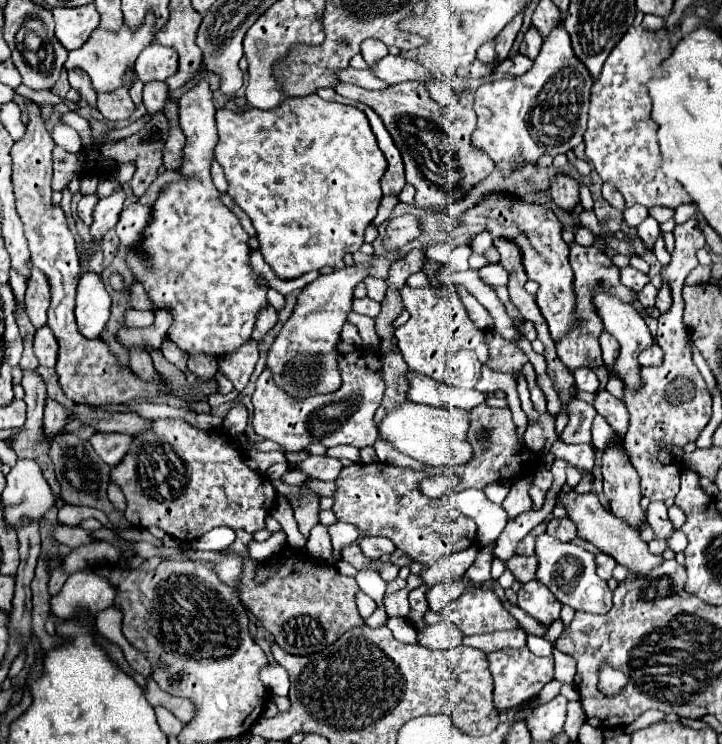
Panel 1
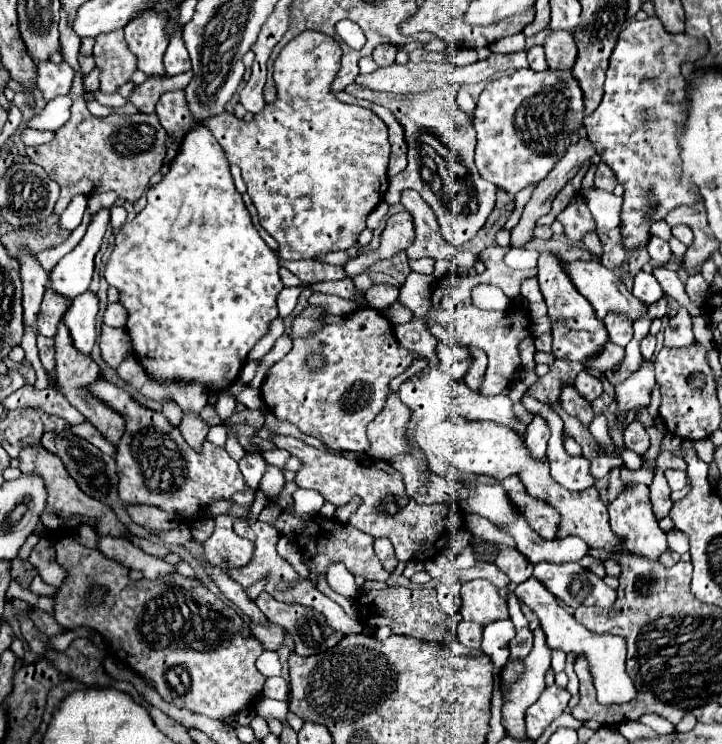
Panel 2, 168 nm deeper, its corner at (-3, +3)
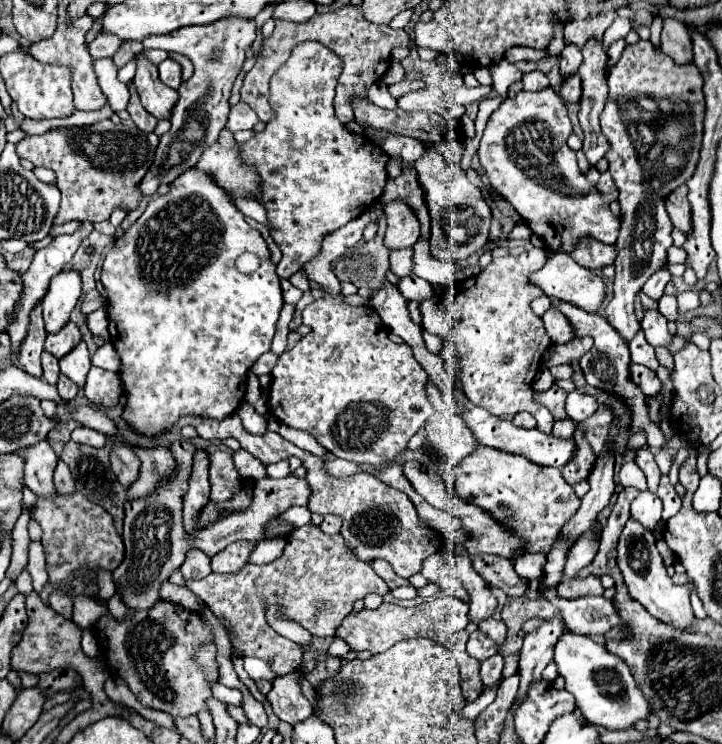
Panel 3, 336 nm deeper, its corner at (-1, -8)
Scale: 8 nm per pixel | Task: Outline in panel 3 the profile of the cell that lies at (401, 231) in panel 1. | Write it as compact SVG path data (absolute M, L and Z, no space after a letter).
M394 200L384 204L386 208L386 220L388 230L384 244L386 248L408 248L412 246L420 236L420 222L414 214L414 210L404 200Z

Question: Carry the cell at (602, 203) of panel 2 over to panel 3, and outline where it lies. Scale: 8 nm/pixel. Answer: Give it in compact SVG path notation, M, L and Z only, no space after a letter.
M546 88L546 90L540 90L540 92L526 92L526 90L522 90L522 92L518 92L514 98L506 98L506 100L500 104L500 108L490 116L490 120L488 120L486 128L484 128L482 142L480 142L480 162L482 162L484 170L486 170L488 180L490 180L490 182L494 184L494 188L514 206L514 210L524 218L524 222L530 226L530 230L532 230L536 236L540 236L542 242L546 244L546 248L552 250L552 252L572 252L574 246L578 244L578 240L582 240L582 238L586 238L586 236L590 236L590 238L594 238L594 240L600 240L602 244L614 244L614 242L618 240L618 232L620 232L620 218L612 214L608 202L602 198L602 194L598 192L596 184L594 184L594 182L588 182L586 176L582 174L582 170L578 168L576 152L570 150L568 144L566 144L566 138L568 138L570 134L572 134L572 124L570 124L566 106L562 104L560 96L558 96L552 88Z

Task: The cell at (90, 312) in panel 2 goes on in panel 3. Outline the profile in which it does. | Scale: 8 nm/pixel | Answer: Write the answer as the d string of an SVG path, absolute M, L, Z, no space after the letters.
M82 340L70 354L66 354L60 360L60 370L62 374L66 374L66 378L70 378L80 390L86 384L86 376L90 370L90 354L86 348L86 342Z

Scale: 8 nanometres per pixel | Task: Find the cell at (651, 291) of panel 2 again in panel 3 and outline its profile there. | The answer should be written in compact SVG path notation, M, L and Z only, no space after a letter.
M646 310L642 320L642 330L646 334L646 340L650 346L664 346L670 348L672 334L668 332L668 320L658 310Z

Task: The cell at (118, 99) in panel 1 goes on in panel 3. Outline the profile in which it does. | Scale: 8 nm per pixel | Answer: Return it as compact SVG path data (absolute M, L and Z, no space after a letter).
M98 32L96 38L90 42L90 54L94 58L108 58L108 56L116 54L120 44L122 44L122 40L118 40L118 36L114 36L110 32Z

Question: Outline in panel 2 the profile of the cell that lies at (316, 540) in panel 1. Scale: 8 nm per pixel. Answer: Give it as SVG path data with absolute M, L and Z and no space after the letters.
M340 563L328 565L326 579L328 579L330 587L334 591L338 591L340 595L346 595L346 597L354 597L356 595L354 577L352 577L352 573L348 573L348 569L344 569L344 565L340 565Z

